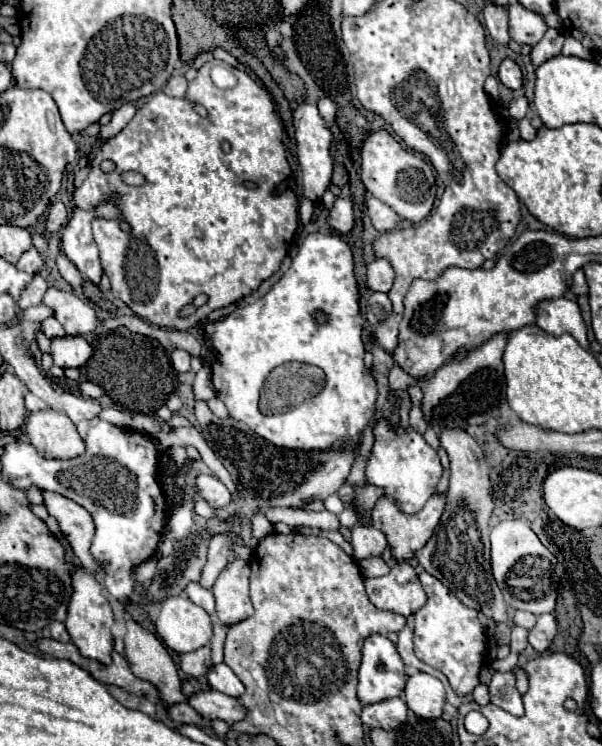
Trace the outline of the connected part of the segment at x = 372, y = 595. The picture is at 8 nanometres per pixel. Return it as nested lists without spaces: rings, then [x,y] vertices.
[[[409,561],[397,563],[383,577],[365,579],[365,591],[377,609],[393,611],[405,617],[419,611],[427,601],[419,577]]]

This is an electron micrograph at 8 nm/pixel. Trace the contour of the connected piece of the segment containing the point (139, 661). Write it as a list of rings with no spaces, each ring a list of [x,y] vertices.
[[[127,619],[125,625],[127,625],[127,633],[125,633],[125,659],[127,659],[129,667],[131,667],[131,671],[135,673],[135,677],[153,683],[161,691],[161,697],[167,701],[167,705],[183,703],[185,695],[181,693],[181,679],[177,675],[177,665],[175,665],[173,657],[169,655],[167,647],[157,639],[155,633],[143,629],[137,621]]]

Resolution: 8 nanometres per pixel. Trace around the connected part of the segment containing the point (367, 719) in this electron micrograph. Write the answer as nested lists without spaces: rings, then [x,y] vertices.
[[[393,697],[375,705],[365,705],[361,713],[363,725],[369,729],[381,727],[381,729],[397,729],[407,719],[407,703],[401,697]]]

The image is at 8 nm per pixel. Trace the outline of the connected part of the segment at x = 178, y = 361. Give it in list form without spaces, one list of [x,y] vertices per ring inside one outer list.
[[[175,349],[175,351],[171,353],[171,363],[173,363],[173,369],[175,369],[177,373],[187,373],[187,371],[189,371],[189,361],[191,361],[191,357],[189,357],[187,351]]]

